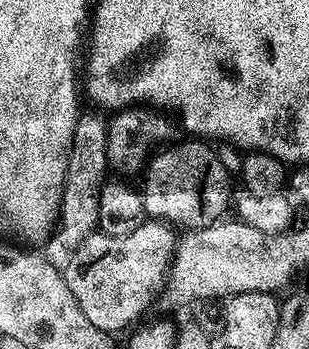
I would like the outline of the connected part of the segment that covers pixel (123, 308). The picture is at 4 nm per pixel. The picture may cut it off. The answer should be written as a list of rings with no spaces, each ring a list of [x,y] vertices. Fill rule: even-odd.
[[[149,218],[138,225],[132,233],[121,236],[108,236],[103,233],[87,235],[71,252],[68,264],[63,264],[62,270],[66,285],[70,285],[70,293],[74,293],[74,301],[86,313],[86,318],[98,329],[109,333],[117,333],[123,327],[131,328],[139,315],[147,313],[159,300],[160,294],[165,289],[172,262],[176,258],[178,244],[177,228],[173,224],[159,219]]]

